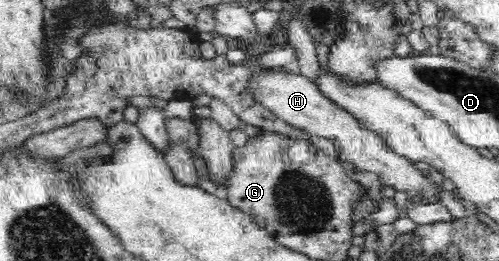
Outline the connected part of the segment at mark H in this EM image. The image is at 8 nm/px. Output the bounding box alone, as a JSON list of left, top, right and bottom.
[250,69,441,204]

